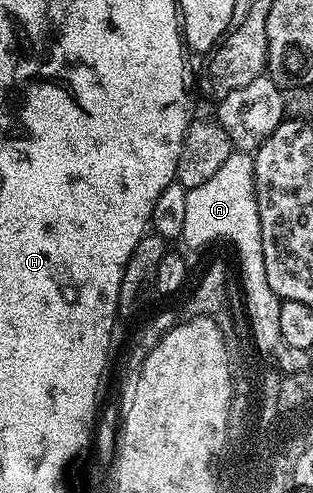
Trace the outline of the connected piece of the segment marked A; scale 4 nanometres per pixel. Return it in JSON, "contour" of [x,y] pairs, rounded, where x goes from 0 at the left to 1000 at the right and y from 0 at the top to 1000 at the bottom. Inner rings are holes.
{"contour":[[[738,323],[661,363],[639,379],[597,383],[601,414],[588,434],[588,469],[578,487],[594,489],[607,505],[633,505],[668,489],[738,489],[760,511],[757,535],[786,548],[786,574],[799,611],[789,615],[789,639],[802,643],[796,663],[821,686],[856,675],[831,700],[869,704],[875,688],[901,688],[895,680],[895,623],[901,604],[856,582],[856,550],[843,550],[843,501],[831,485],[831,436],[818,420],[818,387],[812,385],[812,329],[799,323],[757,327]]]}

